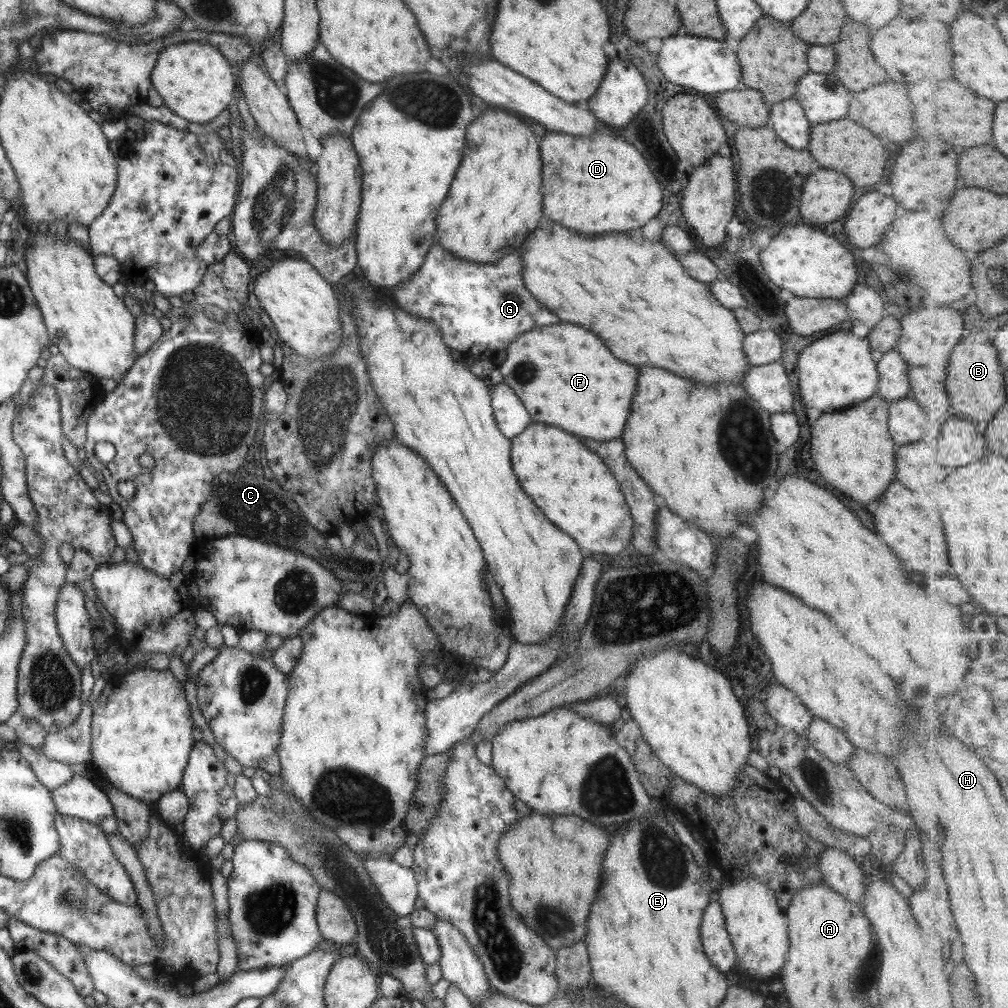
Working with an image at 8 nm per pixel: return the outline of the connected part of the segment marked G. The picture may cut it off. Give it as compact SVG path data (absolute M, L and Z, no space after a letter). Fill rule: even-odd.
M434 242L434 246L430 247L418 270L404 282L397 284L391 297L401 311L408 312L415 318L425 318L433 322L437 326L437 330L441 332L443 344L447 348L453 348L461 354L469 354L475 361L492 359L498 350L505 350L509 346L509 342L513 342L513 338L517 338L517 334L523 334L529 328L549 326L549 324L559 322L555 314L545 310L527 292L527 288L523 286L523 280L519 276L521 268L521 258L517 252L512 252L493 263L479 265L452 257Z

